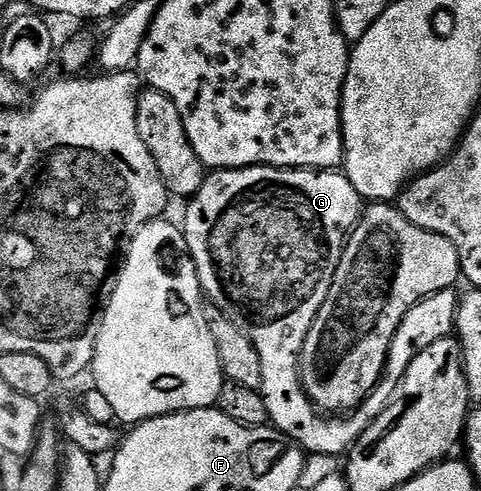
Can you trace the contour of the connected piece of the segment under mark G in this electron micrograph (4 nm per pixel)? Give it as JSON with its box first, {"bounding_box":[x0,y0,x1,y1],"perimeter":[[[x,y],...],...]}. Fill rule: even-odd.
{"bounding_box":[182,167,460,457],"perimeter":[[[229,167],[213,170],[205,178],[202,189],[198,189],[198,193],[187,200],[185,207],[188,208],[184,211],[182,230],[186,237],[186,245],[194,257],[194,265],[198,269],[200,289],[204,292],[207,302],[213,303],[218,309],[222,309],[222,313],[226,313],[226,317],[230,317],[230,321],[234,321],[234,325],[238,325],[238,329],[242,329],[242,333],[246,337],[250,337],[250,341],[254,341],[254,349],[258,349],[258,361],[262,361],[262,385],[259,393],[266,403],[268,423],[276,430],[281,431],[288,439],[293,439],[299,447],[304,448],[308,455],[334,455],[340,457],[347,453],[354,445],[354,441],[358,441],[358,437],[362,437],[364,430],[378,417],[378,413],[382,413],[382,409],[386,409],[386,405],[391,401],[394,389],[398,389],[410,361],[414,361],[414,357],[418,357],[418,353],[430,349],[430,345],[434,345],[434,341],[442,341],[453,334],[456,326],[456,310],[460,304],[457,292],[455,290],[439,291],[430,297],[421,299],[418,305],[414,305],[414,309],[410,309],[410,313],[406,313],[406,317],[402,317],[402,325],[398,325],[398,333],[394,333],[394,341],[390,345],[390,353],[384,366],[384,376],[380,378],[379,385],[370,392],[355,411],[349,411],[343,417],[325,417],[323,414],[318,413],[317,408],[313,407],[312,402],[308,399],[308,394],[304,392],[304,386],[300,384],[298,356],[302,345],[306,341],[306,333],[310,333],[314,317],[318,317],[318,309],[322,309],[324,293],[330,289],[336,266],[344,252],[344,242],[360,219],[362,210],[360,194],[354,189],[354,185],[348,180],[348,176],[339,170],[310,171],[295,167]]]}

